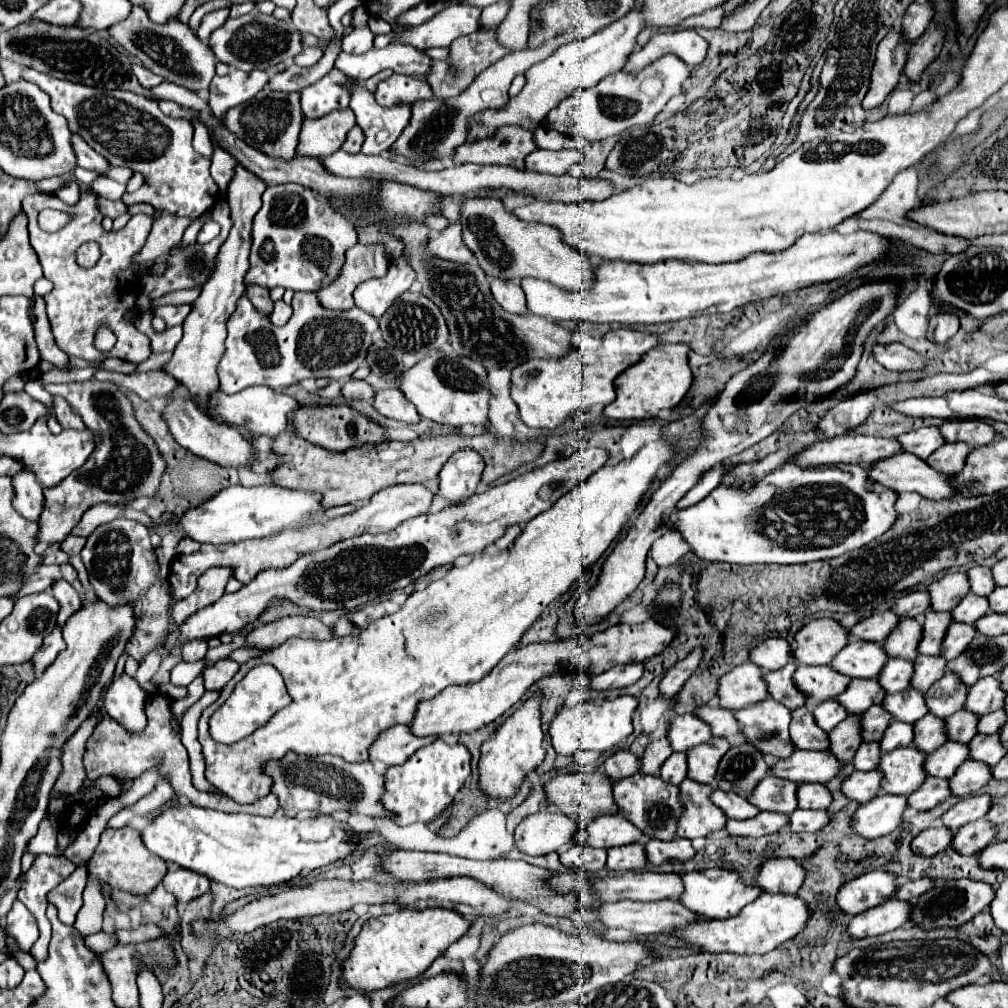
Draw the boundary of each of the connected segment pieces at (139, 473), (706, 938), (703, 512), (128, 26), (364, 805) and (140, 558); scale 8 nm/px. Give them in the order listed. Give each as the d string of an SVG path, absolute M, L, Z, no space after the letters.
M88 379L88 381L72 383L72 385L46 385L46 391L50 391L52 395L64 397L72 405L72 409L76 409L76 413L82 415L86 427L92 429L94 443L96 443L96 449L92 451L88 461L80 469L76 469L76 473L72 473L72 477L66 477L56 489L44 489L44 499L46 501L44 501L44 513L40 515L40 521L38 521L38 525L40 525L38 541L42 541L42 543L56 543L56 541L64 541L64 537L80 521L82 513L86 509L90 509L92 505L98 505L98 503L132 505L138 497L154 495L158 491L162 475L166 471L166 461L160 455L154 439L136 421L134 407L132 407L130 399L126 397L124 389L118 387L116 383Z
M762 893L756 901L746 905L736 917L728 919L704 919L694 921L692 925L672 931L672 935L678 935L680 939L688 943L696 943L702 947L702 951L708 953L740 953L740 955L764 955L784 941L794 939L798 933L806 929L810 917L810 907L804 899L798 895L788 893Z
M788 463L784 465L784 469L776 469L776 473L770 473L768 477L764 477L764 481L760 481L760 485L756 485L754 489L728 489L724 485L716 487L704 501L700 501L698 505L694 505L692 509L682 509L678 511L678 521L676 521L676 529L682 533L682 537L690 543L692 551L706 561L724 561L724 563L734 563L734 565L752 565L752 563L780 563L780 565L794 565L794 563L808 563L808 561L818 561L818 559L832 559L832 557L840 557L844 553L850 553L854 549L860 549L864 545L868 545L870 541L874 541L876 537L884 535L898 519L896 513L896 499L898 493L878 481L872 481L868 475L868 465L822 465L818 469L800 469L796 463Z
M134 7L132 13L128 15L128 19L122 21L120 25L112 25L108 29L108 33L126 51L136 55L146 69L160 75L168 83L186 87L194 93L202 93L202 91L208 91L210 81L216 75L216 71L214 71L216 57L214 57L210 45L202 43L198 39L198 35L184 23L172 21L172 25L152 25L152 21L148 21L148 15L144 13L144 9Z
M288 753L284 761L276 761L276 765L268 763L268 773L276 777L276 785L272 785L272 793L280 797L280 807L286 815L294 815L302 809L320 809L322 813L336 811L356 811L368 817L388 817L384 809L380 809L380 793L384 793L384 777L372 769L370 761L364 763L348 763L342 757L320 755L320 757L294 757Z
M114 519L106 525L96 527L80 555L100 601L110 607L132 605L136 625L126 641L125 653L138 662L144 660L150 651L156 649L156 645L164 643L164 637L168 635L166 613L172 601L172 597L168 597L168 585L162 585L156 577L158 565L148 529L138 521Z

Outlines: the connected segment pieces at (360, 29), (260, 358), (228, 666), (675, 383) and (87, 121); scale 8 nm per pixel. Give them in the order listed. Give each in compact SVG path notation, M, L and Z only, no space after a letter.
M353 16L351 24L354 27L354 31L342 39L342 51L362 55L368 49L372 49L372 41L374 41L375 35L370 30L365 18Z
M294 293L292 317L284 327L276 327L268 315L260 315L242 295L236 311L228 319L226 353L218 363L220 391L238 393L254 385L270 385L274 389L290 387L302 379L342 379L352 375L368 355L368 347L378 331L378 321L358 307L348 311L332 311L320 307L314 293Z
M220 659L216 665L212 665L206 673L204 673L204 687L206 689L222 689L240 669L238 663L234 663L234 659Z
M658 345L650 349L636 365L628 367L618 379L614 381L616 387L616 399L606 405L604 417L614 421L634 421L634 419L648 419L648 417L660 417L662 413L672 411L684 395L690 389L692 373L686 363L688 345Z
M24 69L22 79L36 83L42 91L46 91L50 95L52 111L66 117L70 131L80 135L96 153L106 157L110 165L128 167L146 177L146 183L136 193L122 195L126 205L150 203L164 213L192 219L198 219L214 207L218 189L208 173L210 159L194 151L194 127L188 121L164 115L156 101L130 91L84 87L34 69Z

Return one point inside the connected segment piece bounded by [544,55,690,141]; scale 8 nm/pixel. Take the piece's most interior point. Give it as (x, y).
(621, 100)

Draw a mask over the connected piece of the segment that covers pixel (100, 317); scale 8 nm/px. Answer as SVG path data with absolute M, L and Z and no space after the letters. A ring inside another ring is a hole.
M36 193L32 197L24 199L24 213L28 217L28 233L30 233L30 245L38 255L38 261L42 265L44 277L54 283L54 289L50 295L44 297L50 327L54 333L54 339L58 347L68 353L76 355L86 361L104 361L106 357L118 357L132 363L142 363L148 359L150 351L150 339L140 333L132 323L128 323L124 317L134 309L138 283L132 275L132 255L142 249L146 243L154 219L148 215L136 215L130 217L126 227L120 231L104 231L102 229L102 213L96 207L96 197L92 193L82 193L78 205L68 207L64 205L56 195ZM44 209L56 209L68 213L72 219L58 231L48 233L38 227L38 213ZM78 213L78 215L76 215ZM96 241L100 245L100 259L94 267L84 269L76 263L76 249L82 243ZM100 327L108 327L116 335L116 345L108 353L100 353L94 345L96 331Z

